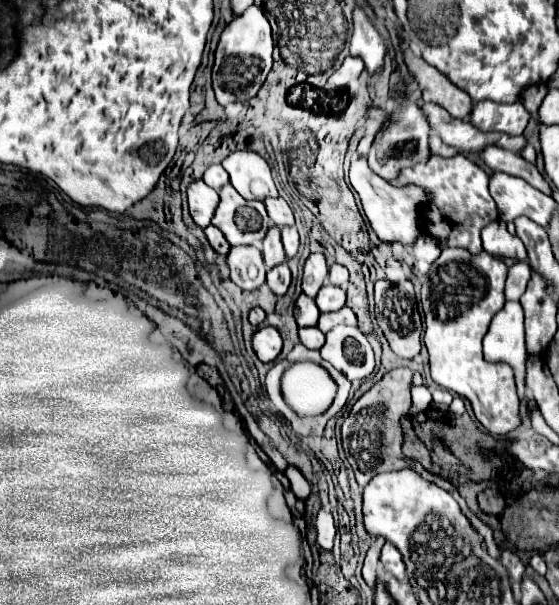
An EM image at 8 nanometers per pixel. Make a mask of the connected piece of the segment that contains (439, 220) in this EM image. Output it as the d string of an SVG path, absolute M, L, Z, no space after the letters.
M431 154L427 162L413 166L409 170L401 170L399 178L395 182L389 182L391 186L405 188L405 186L419 186L427 202L421 208L421 220L423 220L423 232L431 234L435 238L437 246L441 250L445 248L463 248L469 254L481 254L481 230L499 220L499 212L495 206L495 200L489 194L489 174L481 170L475 162L467 160L463 154L455 154L451 158L443 158L439 154Z

